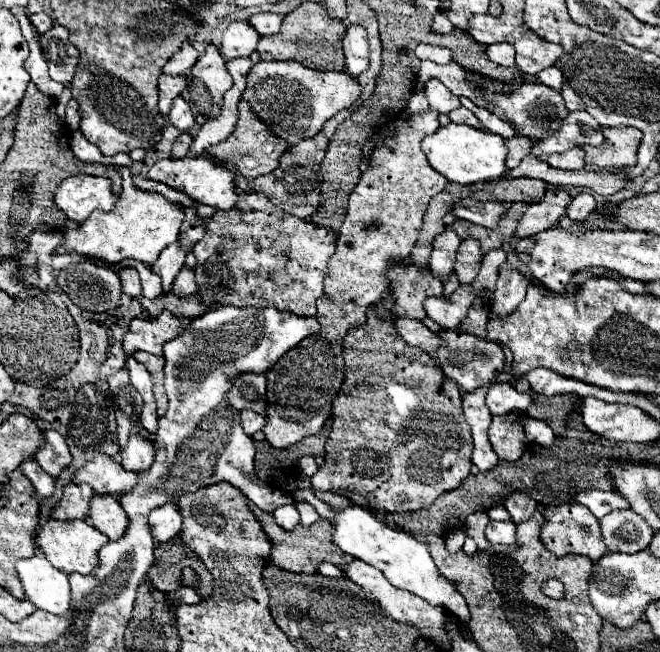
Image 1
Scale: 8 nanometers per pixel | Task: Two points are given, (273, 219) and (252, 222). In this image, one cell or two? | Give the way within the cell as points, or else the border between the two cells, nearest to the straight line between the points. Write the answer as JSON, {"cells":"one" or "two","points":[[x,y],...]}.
{"cells":"one","points":[[262,219]]}

